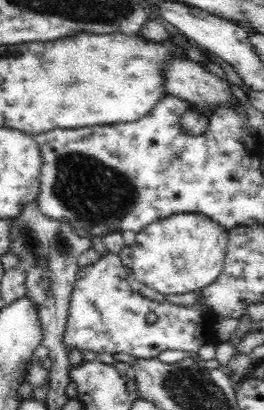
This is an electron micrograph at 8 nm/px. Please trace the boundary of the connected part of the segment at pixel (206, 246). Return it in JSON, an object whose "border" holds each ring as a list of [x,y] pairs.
{"border":[[[179,213],[165,218],[158,218],[144,226],[135,237],[135,242],[130,246],[133,255],[132,267],[135,278],[156,290],[162,295],[198,293],[205,286],[215,282],[224,265],[225,253],[228,247],[226,228],[213,221],[209,216],[201,213]]]}

